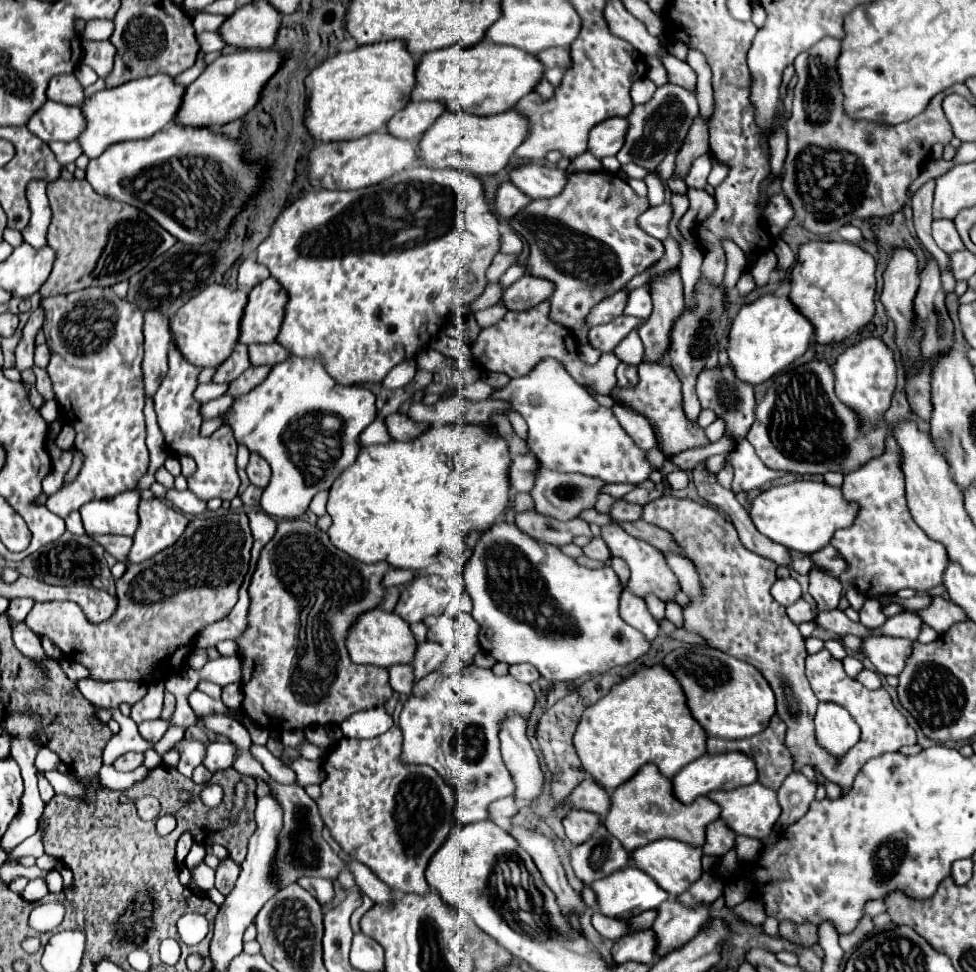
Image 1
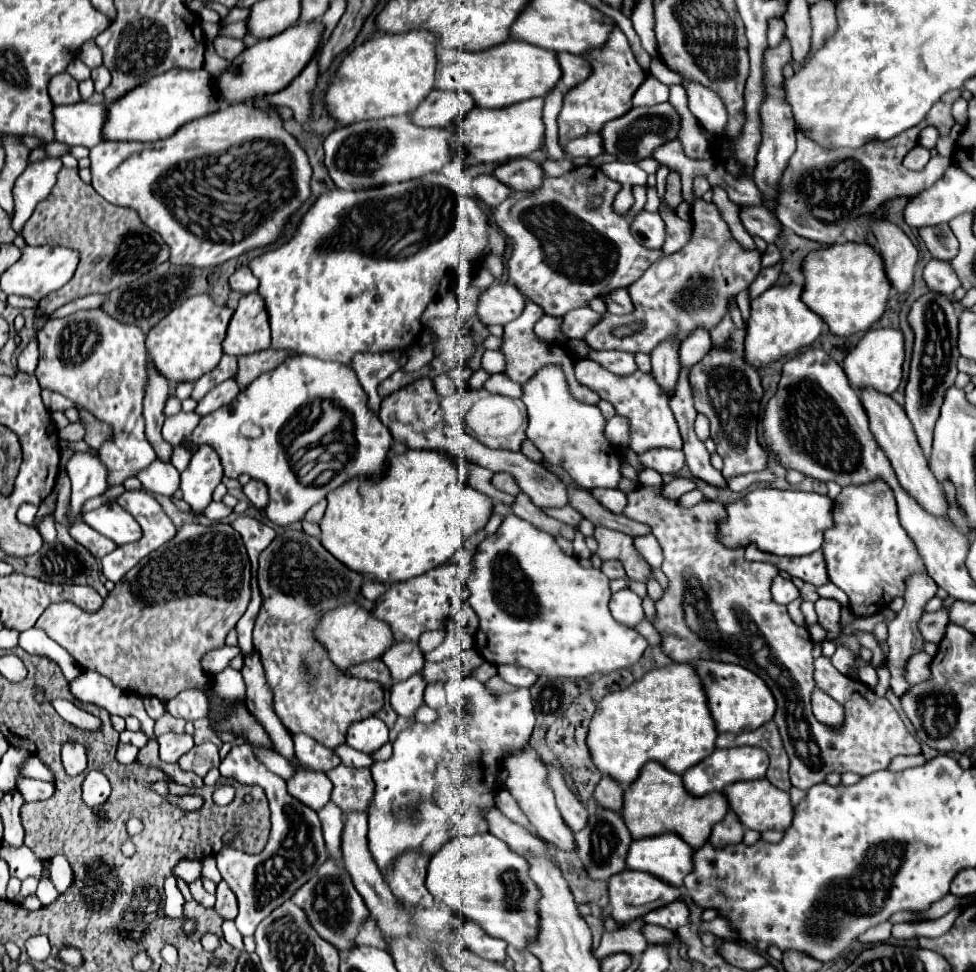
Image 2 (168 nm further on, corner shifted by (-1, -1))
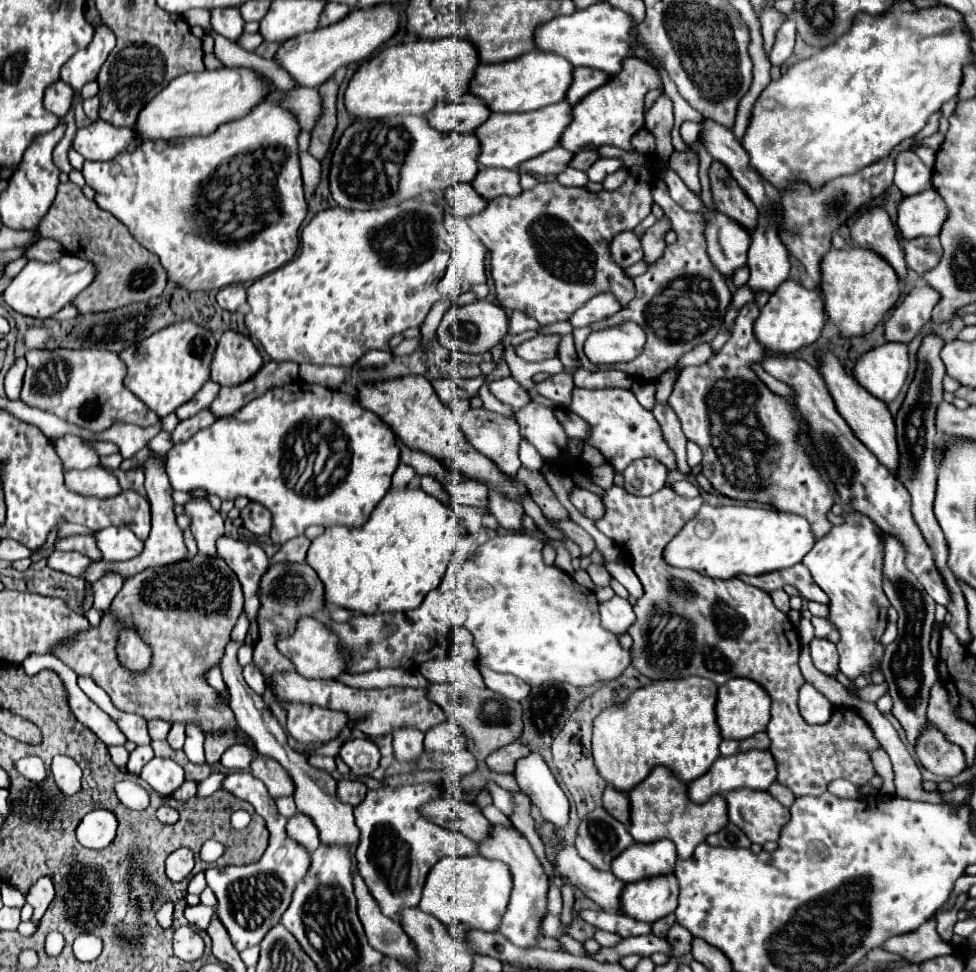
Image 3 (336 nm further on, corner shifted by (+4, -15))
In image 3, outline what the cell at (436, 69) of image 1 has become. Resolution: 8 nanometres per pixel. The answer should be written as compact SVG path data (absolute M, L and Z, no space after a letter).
M532 51L518 59L504 63L480 63L470 81L468 93L480 97L492 113L512 113L512 111L534 111L566 97L572 83L572 65L552 53Z

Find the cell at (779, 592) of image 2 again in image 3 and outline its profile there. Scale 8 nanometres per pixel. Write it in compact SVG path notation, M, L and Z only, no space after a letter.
M778 589L778 591L772 591L770 595L772 595L772 601L774 601L774 605L776 605L778 611L782 611L782 613L788 613L790 611L790 603L788 603L790 597L786 595L786 591Z

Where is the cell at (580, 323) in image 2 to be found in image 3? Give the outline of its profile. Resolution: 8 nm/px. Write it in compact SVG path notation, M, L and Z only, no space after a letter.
M538 335L516 347L516 353L526 361L544 361L550 357L558 357L558 345L562 335Z

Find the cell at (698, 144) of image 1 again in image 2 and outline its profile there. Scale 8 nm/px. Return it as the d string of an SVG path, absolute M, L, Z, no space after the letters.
M669 173L669 177L667 177L667 191L665 191L663 201L667 203L669 209L677 209L677 205L683 201L683 197L681 197L681 181L679 181L677 173Z

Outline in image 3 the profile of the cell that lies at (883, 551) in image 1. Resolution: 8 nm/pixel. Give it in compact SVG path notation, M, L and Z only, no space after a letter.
M844 511L844 523L832 525L832 529L816 541L802 563L810 569L814 581L830 597L830 621L840 631L840 671L854 681L860 673L870 673L874 661L882 659L880 635L886 629L886 611L890 601L882 589L884 579L884 539L880 527L858 511Z

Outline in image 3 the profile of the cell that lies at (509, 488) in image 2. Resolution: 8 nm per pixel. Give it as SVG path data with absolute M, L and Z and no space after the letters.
M462 481L462 483L450 483L446 489L452 495L454 505L474 505L474 507L486 507L488 505L488 487L484 487L478 481Z

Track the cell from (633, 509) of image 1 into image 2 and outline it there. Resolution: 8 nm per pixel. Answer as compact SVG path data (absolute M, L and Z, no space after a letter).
M591 489L591 495L609 511L613 513L623 513L627 505L627 497L619 489Z

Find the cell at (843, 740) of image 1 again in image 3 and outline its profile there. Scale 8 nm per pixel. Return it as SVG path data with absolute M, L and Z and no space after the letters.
M804 685L800 689L800 715L810 725L824 725L832 715L834 705L812 685Z

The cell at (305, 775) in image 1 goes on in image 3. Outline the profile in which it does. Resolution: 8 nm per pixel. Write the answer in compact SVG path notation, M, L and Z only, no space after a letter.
M298 811L294 817L288 819L286 829L290 831L290 837L298 839L298 843L304 843L306 849L316 851L320 847L318 829L314 827L314 821L308 815L304 815L302 811Z

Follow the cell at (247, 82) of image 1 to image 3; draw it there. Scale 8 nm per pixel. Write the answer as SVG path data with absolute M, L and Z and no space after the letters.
M382 3L372 9L350 11L350 15L342 19L342 23L334 23L326 29L316 29L286 39L278 47L274 61L284 71L288 71L288 75L292 77L294 83L298 83L298 87L318 87L326 79L330 79L336 73L336 69L370 57L370 53L378 45L388 41L396 31L398 31L398 13L392 9L392 5Z

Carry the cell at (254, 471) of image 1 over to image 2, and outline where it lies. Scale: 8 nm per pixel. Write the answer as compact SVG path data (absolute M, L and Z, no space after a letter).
M251 479L247 485L245 485L245 495L247 499L253 503L255 509L265 509L267 507L267 501L269 501L269 495L267 495L267 485L263 485L261 481L255 481Z

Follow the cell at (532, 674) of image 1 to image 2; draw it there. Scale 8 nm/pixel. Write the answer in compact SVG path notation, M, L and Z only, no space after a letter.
M497 665L497 675L515 687L527 687L527 689L537 681L535 673L517 665Z

